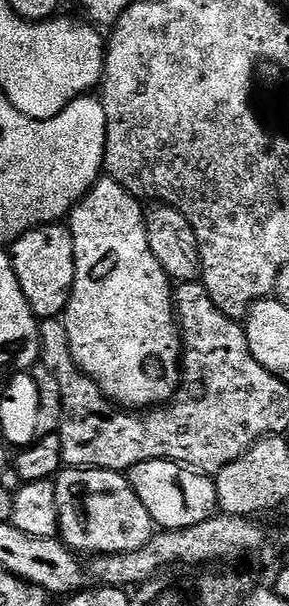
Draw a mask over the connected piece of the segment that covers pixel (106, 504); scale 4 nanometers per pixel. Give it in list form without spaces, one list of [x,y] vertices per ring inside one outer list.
[[[64,469],[59,472],[54,485],[59,535],[62,542],[76,553],[87,554],[87,557],[133,553],[156,534],[157,528],[149,517],[149,509],[141,505],[141,497],[137,497],[131,488],[126,474],[98,469]]]

